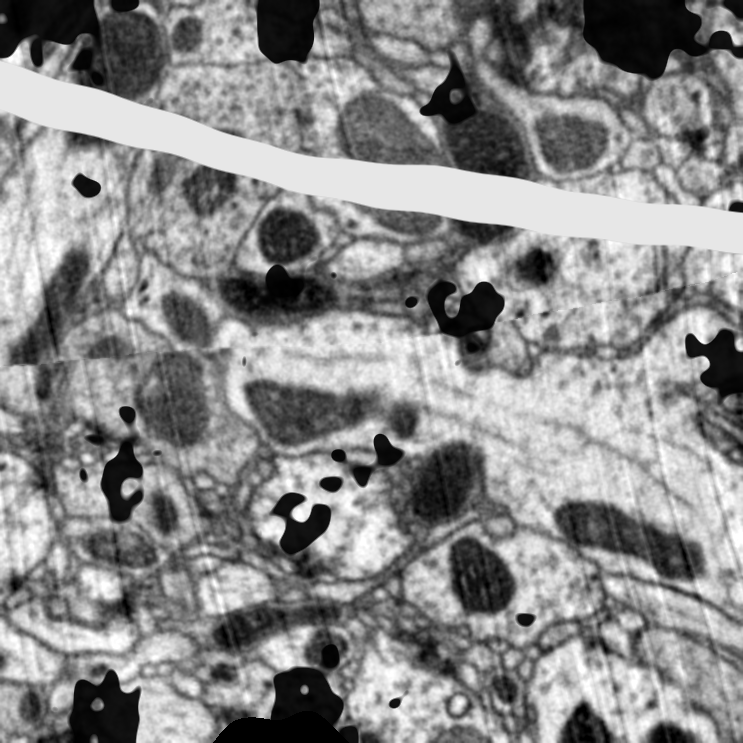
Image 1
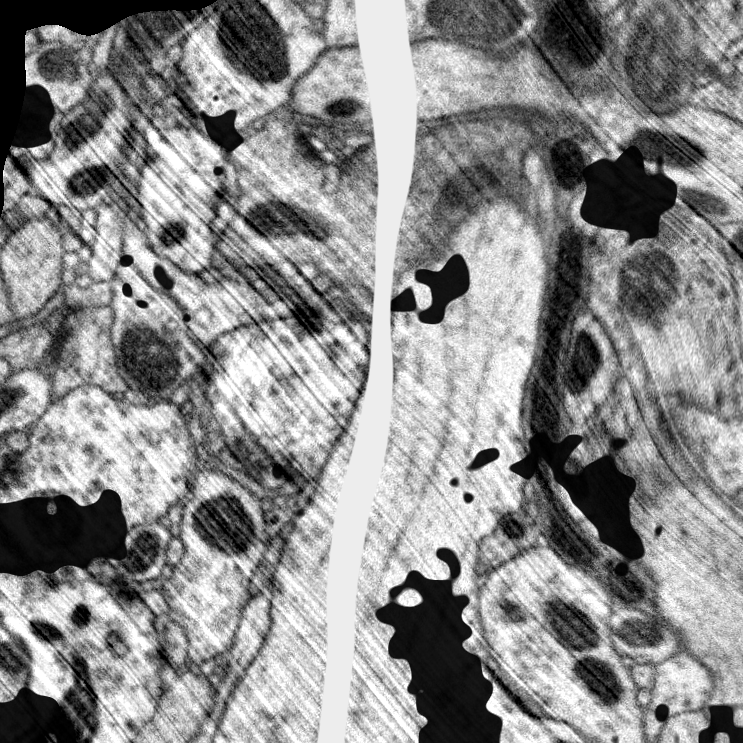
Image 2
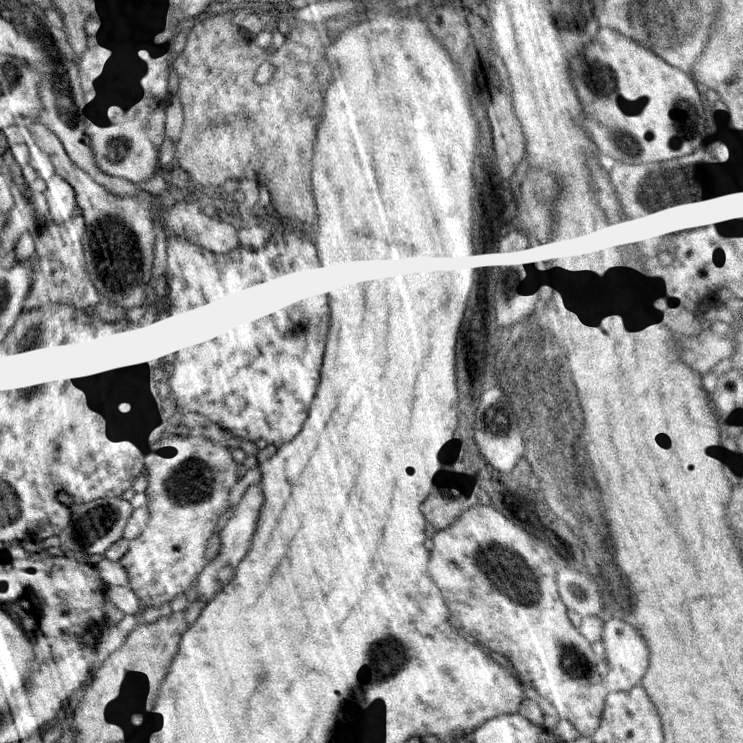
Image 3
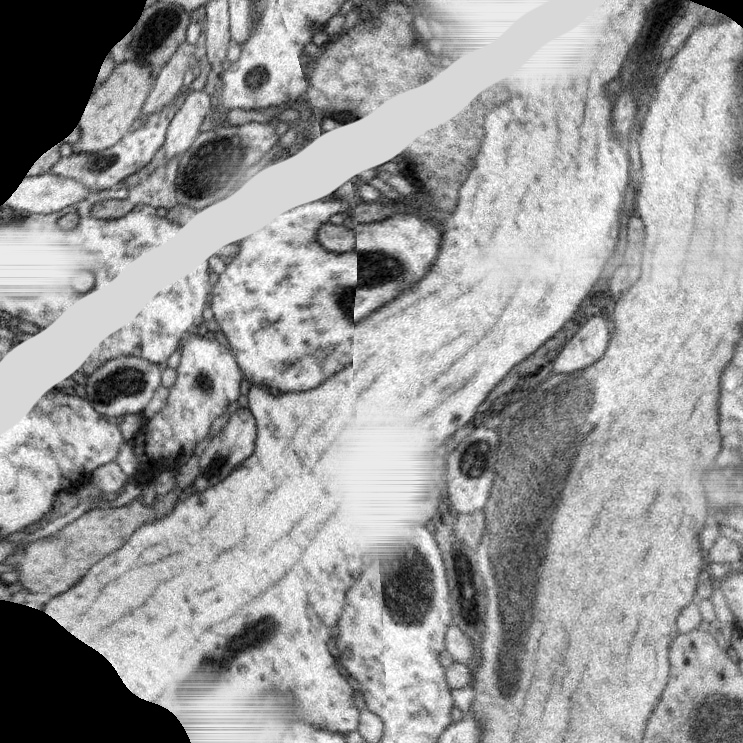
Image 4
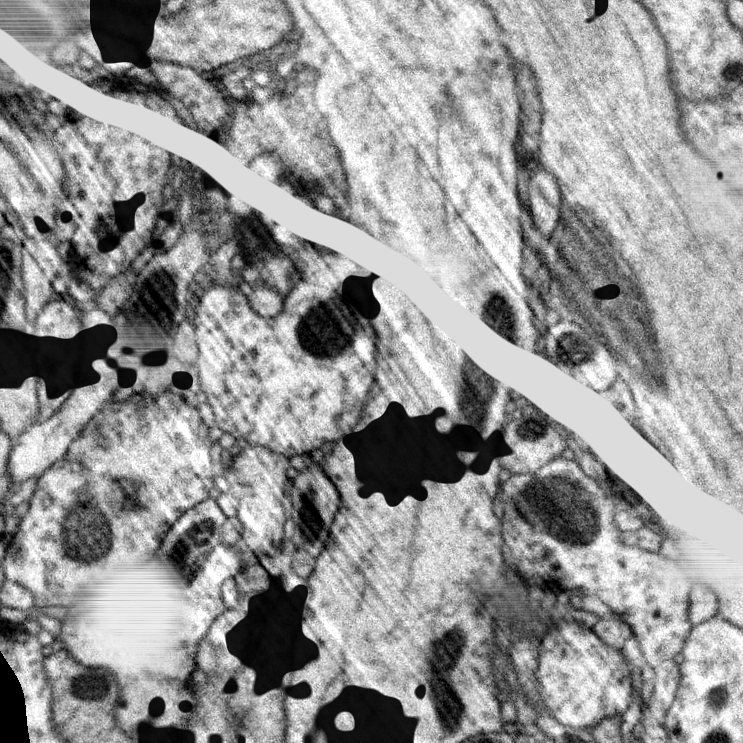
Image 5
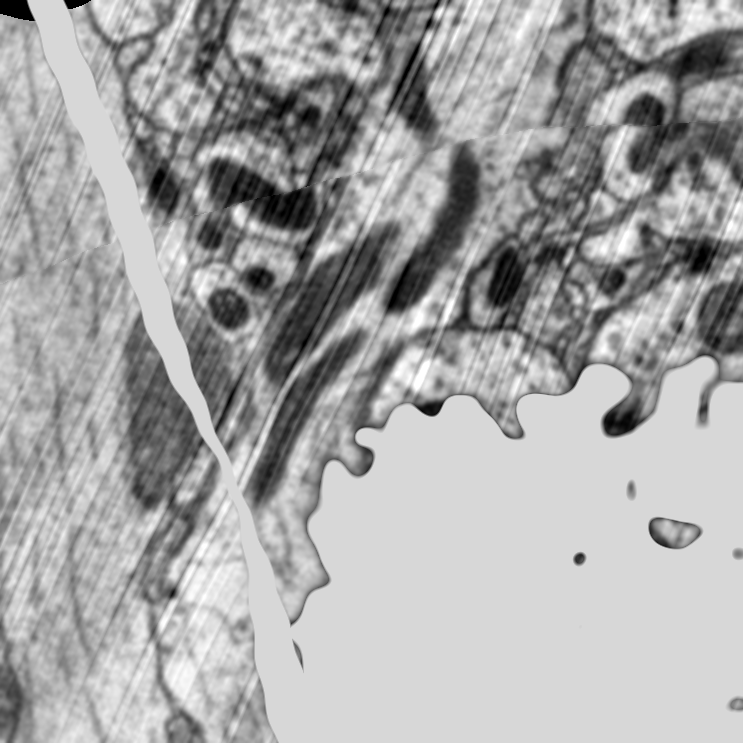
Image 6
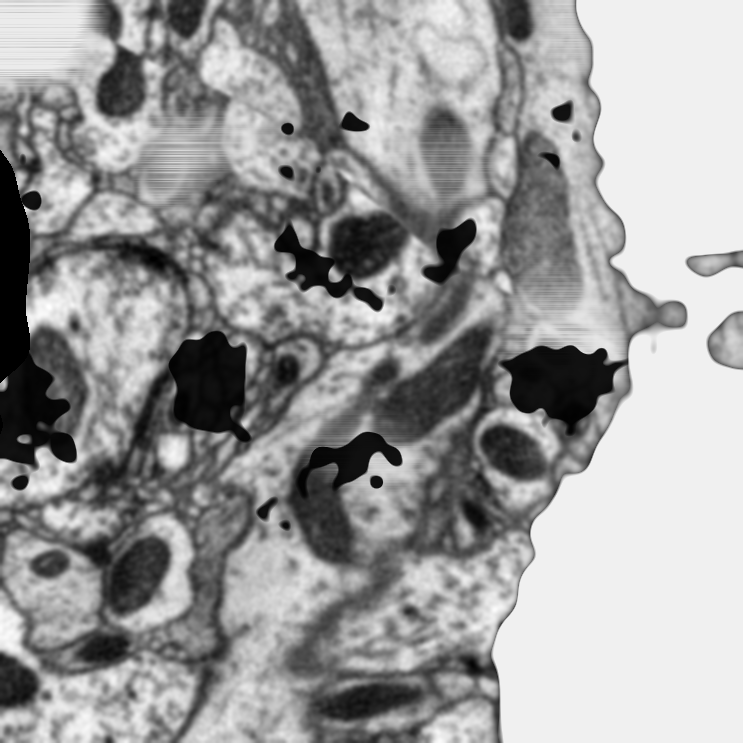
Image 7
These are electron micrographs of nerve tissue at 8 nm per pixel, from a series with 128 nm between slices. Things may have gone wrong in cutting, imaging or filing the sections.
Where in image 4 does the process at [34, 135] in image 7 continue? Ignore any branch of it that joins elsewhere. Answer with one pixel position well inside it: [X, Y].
[135, 150]

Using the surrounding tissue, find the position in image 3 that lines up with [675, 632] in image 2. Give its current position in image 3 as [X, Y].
[618, 586]

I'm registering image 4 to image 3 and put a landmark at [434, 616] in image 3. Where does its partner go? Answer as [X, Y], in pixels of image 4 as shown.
[327, 622]

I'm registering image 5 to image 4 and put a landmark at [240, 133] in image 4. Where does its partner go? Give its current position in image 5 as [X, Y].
[143, 283]

